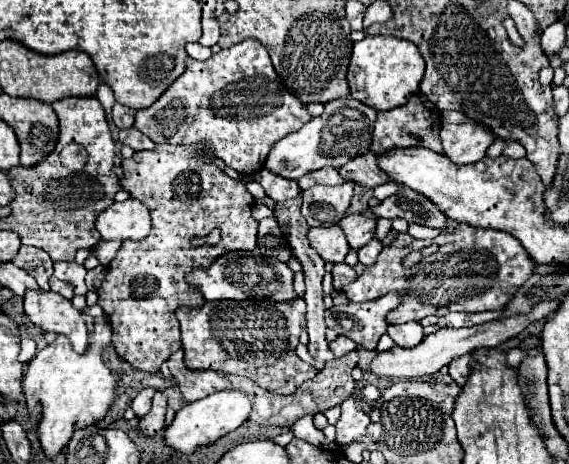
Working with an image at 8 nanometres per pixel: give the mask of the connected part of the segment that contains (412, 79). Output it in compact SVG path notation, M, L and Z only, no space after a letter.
M366 36L362 42L354 44L348 66L350 96L374 110L392 110L394 106L406 104L406 100L418 92L422 76L424 60L418 48L408 40L392 36Z

